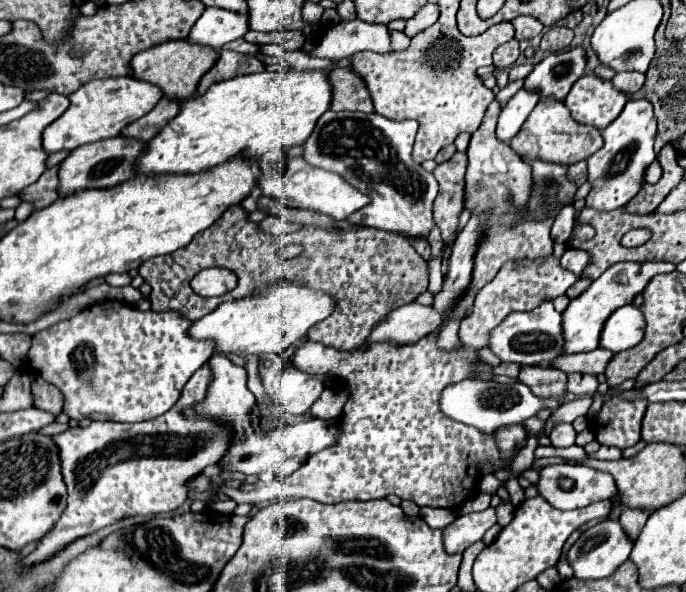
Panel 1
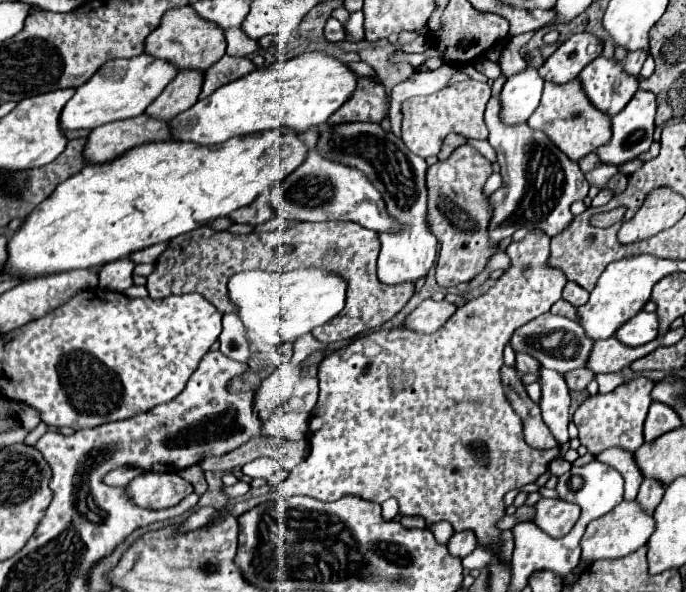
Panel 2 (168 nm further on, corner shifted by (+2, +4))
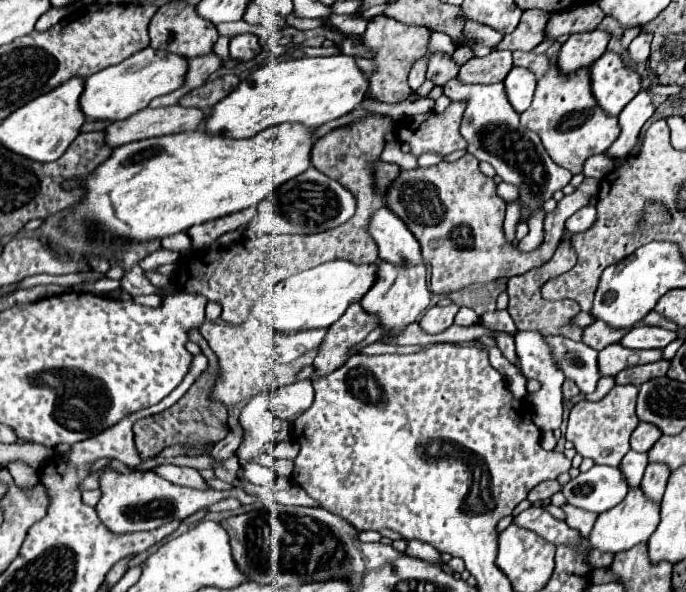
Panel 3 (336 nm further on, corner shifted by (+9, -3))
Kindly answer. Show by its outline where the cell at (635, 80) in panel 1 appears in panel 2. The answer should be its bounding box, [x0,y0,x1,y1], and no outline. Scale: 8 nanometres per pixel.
[623,49,645,75]

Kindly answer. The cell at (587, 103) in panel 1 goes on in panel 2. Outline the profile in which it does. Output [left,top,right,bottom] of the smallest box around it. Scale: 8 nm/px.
[579,57,639,117]

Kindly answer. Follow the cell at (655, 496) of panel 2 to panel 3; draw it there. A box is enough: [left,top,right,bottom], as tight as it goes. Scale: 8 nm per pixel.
[640,464,670,504]

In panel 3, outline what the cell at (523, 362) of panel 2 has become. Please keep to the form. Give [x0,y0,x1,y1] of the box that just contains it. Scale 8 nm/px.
[496,332,518,364]

